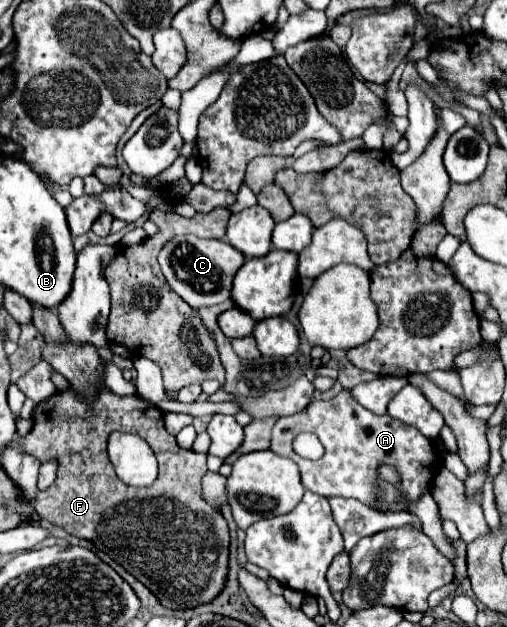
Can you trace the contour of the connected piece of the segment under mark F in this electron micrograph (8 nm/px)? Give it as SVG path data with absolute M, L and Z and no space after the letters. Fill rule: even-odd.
M69 387L67 391L55 393L51 399L35 407L33 429L21 443L23 449L35 455L41 463L49 459L59 461L55 483L47 491L37 493L33 503L41 519L67 529L71 535L93 541L99 551L111 555L145 587L149 587L165 607L187 609L217 597L227 575L229 529L221 511L209 505L201 493L201 479L207 473L207 455L179 447L177 439L167 433L163 413L157 407L141 397L119 397L109 389L103 389L91 407L83 403L73 387ZM111 431L135 433L151 445L159 461L159 477L149 487L131 487L117 477L107 455L107 437Z

